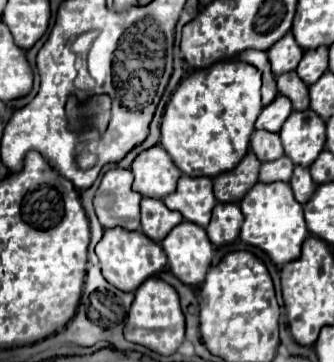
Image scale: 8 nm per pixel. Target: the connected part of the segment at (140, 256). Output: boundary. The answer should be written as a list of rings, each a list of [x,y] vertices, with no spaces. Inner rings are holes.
[[[122,227],[104,231],[104,237],[96,245],[96,255],[100,259],[104,279],[110,285],[116,285],[120,291],[136,291],[148,277],[160,273],[166,265],[166,253],[158,243],[148,239],[142,231],[128,231]]]

